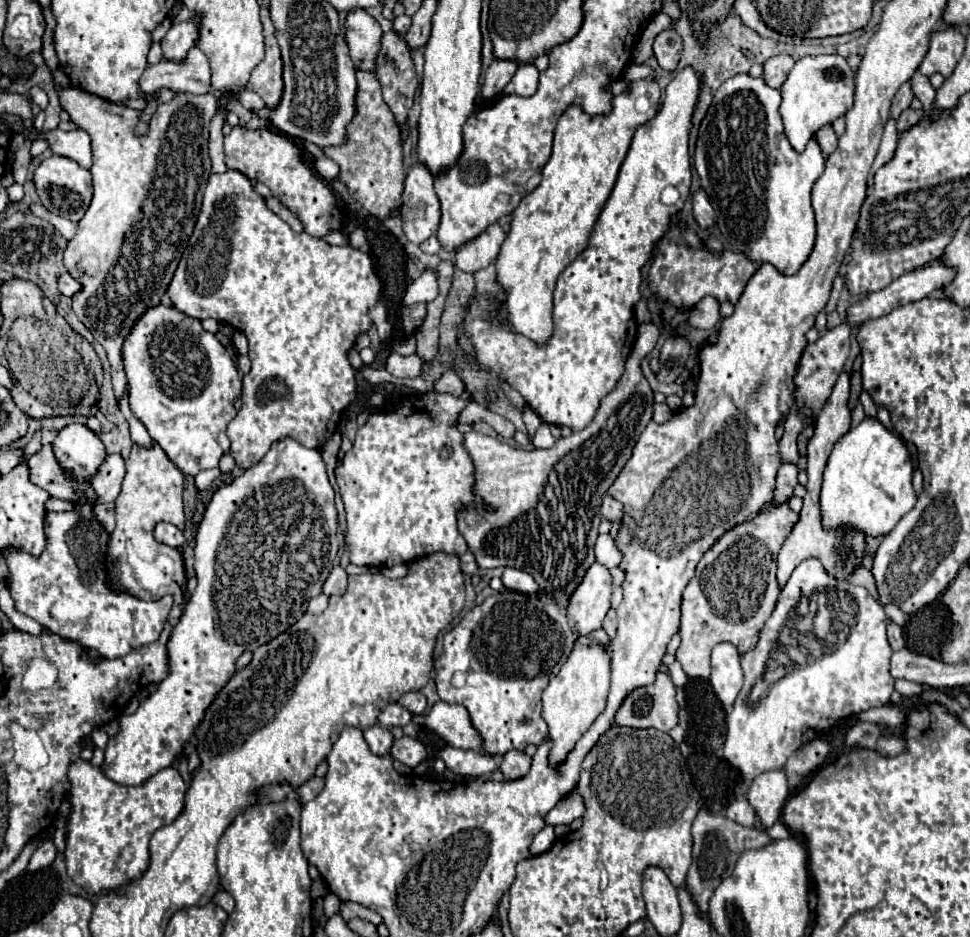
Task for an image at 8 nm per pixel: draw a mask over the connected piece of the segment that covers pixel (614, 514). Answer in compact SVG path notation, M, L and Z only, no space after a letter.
M606 494L602 498L602 504L600 504L600 516L606 518L606 520L610 520L610 522L620 520L622 518L622 504Z

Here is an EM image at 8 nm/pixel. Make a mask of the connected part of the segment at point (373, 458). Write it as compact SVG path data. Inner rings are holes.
M426 392L424 396L418 396L418 398L412 398L412 400L404 402L396 412L372 412L368 422L358 430L352 450L346 452L346 456L342 460L338 460L336 470L334 470L338 488L340 488L340 494L342 494L342 502L344 502L344 508L346 508L348 528L346 528L344 542L346 542L346 550L348 550L348 556L350 556L352 564L378 568L378 566L406 564L406 562L412 562L412 560L416 560L420 556L426 556L426 554L432 554L432 552L448 552L448 554L456 552L458 556L462 556L466 552L466 542L462 540L462 534L456 528L456 512L458 512L458 508L466 506L468 502L478 502L478 498L472 494L474 468L472 468L468 452L462 448L462 434L456 430L458 414L466 404L468 404L468 392L464 392L460 398L454 398L450 394Z

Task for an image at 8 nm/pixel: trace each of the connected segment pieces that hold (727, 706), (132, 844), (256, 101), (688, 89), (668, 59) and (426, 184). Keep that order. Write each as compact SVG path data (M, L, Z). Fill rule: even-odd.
M720 642L714 646L710 682L724 710L730 712L738 692L742 690L742 682L744 682L742 668L740 668L740 654L732 644Z
M82 758L74 760L68 768L68 780L70 780L70 818L66 826L66 866L70 878L82 886L88 894L100 892L100 890L116 890L120 884L138 878L148 868L148 842L152 834L172 824L182 808L184 808L184 792L186 784L180 778L176 768L164 768L162 772L156 772L140 786L124 786L108 780L100 768L94 768L90 762L84 762Z
M244 90L244 92L240 92L240 94L238 94L238 100L240 100L242 106L248 108L248 110L260 110L260 108L266 106L264 100L262 100L256 92L252 92L252 90Z
M686 66L668 86L666 96L662 102L660 112L648 124L642 124L630 150L622 162L618 172L616 186L594 226L590 236L590 246L560 274L554 294L554 334L546 346L536 346L528 338L508 332L506 326L500 322L486 322L484 314L490 310L486 298L476 300L466 314L468 332L472 334L472 342L478 352L478 360L482 366L490 366L498 372L510 386L520 388L520 394L526 398L527 405L540 418L556 426L568 426L572 432L580 432L590 424L594 418L602 396L614 390L616 382L624 372L626 356L636 340L636 320L634 320L634 304L640 300L640 270L648 262L654 244L664 236L668 230L672 214L678 214L690 194L690 150L688 150L688 134L692 128L692 116L698 104L698 94L702 90L702 76L692 68ZM666 186L674 186L680 192L680 200L672 206L666 206L660 200L660 194Z
M664 30L654 40L654 56L664 70L676 70L682 52L682 38L676 30Z
M416 164L408 172L402 202L400 216L406 238L414 244L422 244L434 236L440 224L440 202L434 192L434 180L426 166Z

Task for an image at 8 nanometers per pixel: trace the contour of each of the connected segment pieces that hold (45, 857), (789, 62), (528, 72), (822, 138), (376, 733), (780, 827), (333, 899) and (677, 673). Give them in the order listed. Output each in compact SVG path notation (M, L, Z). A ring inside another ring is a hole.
M52 840L42 842L42 844L40 844L40 848L34 852L34 856L30 858L28 870L32 870L32 872L34 872L34 870L40 870L40 868L50 866L50 864L54 862L56 854L58 854L58 848L54 846L54 842L52 842Z
M774 56L764 64L762 78L766 80L766 84L770 84L770 88L780 88L788 72L792 70L792 66L794 66L794 60L790 56Z
M522 64L514 78L508 82L504 88L506 94L516 94L516 96L532 96L538 86L538 70L534 64Z
M824 126L824 128L816 134L816 142L818 142L818 146L822 148L824 158L830 156L830 154L834 154L834 148L838 148L838 144L836 144L838 138L836 138L832 126Z
M372 726L372 728L368 728L366 732L364 732L364 740L368 742L368 746L370 746L370 750L374 752L374 754L388 754L388 750L390 750L390 746L392 746L392 736L388 734L388 730L384 730L384 728L380 728L380 726Z
M778 820L778 822L776 822L772 828L768 828L768 830L766 830L766 834L770 836L770 840L772 840L772 842L774 842L774 840L784 840L786 836L790 836L788 828L786 828L786 826L784 826L780 820Z
M328 893L323 898L323 909L325 916L330 918L332 915L339 913L341 900L333 893Z
M674 660L674 662L668 666L668 670L670 670L670 678L672 678L674 686L678 686L678 688L684 688L684 684L688 682L688 676L684 674L682 666L680 666L680 664Z

